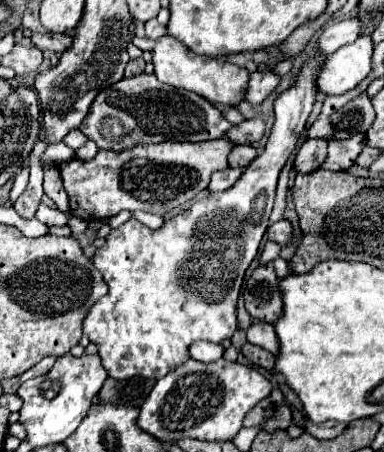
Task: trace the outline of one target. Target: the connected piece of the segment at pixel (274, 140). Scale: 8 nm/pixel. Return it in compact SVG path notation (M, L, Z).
M318 54L302 68L298 80L288 90L278 94L274 102L276 122L272 126L266 148L244 168L242 176L230 190L224 190L220 194L206 194L186 212L164 220L158 230L150 230L142 222L130 218L120 228L110 230L110 234L106 236L106 244L96 250L96 254L92 256L92 264L102 272L102 278L108 284L108 292L88 310L82 322L82 332L90 338L90 342L98 346L98 356L110 378L128 380L134 376L142 376L158 380L170 370L178 368L178 364L190 360L188 348L196 340L220 344L234 334L234 330L238 328L236 300L240 294L244 272L258 254L260 240L268 228L278 174L286 164L290 152L296 148L296 142L306 128L308 114L312 112L316 98L316 74L322 62L324 56Z

